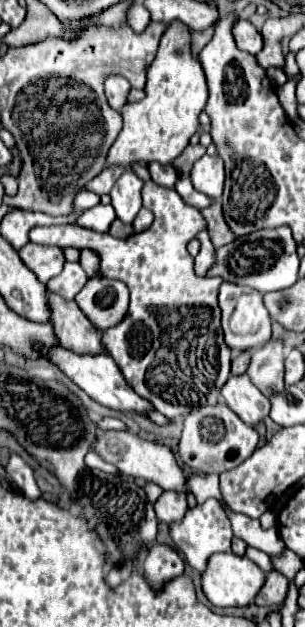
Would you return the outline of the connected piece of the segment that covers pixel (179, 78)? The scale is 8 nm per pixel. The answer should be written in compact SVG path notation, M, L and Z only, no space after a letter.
M183 23L169 25L161 39L157 57L147 69L145 99L137 103L127 103L121 111L123 129L115 145L111 145L109 149L109 165L119 163L129 167L137 159L171 163L189 145L191 135L197 133L199 113L205 109L207 103L207 81L201 63L193 59L189 51L189 41L189 29Z

